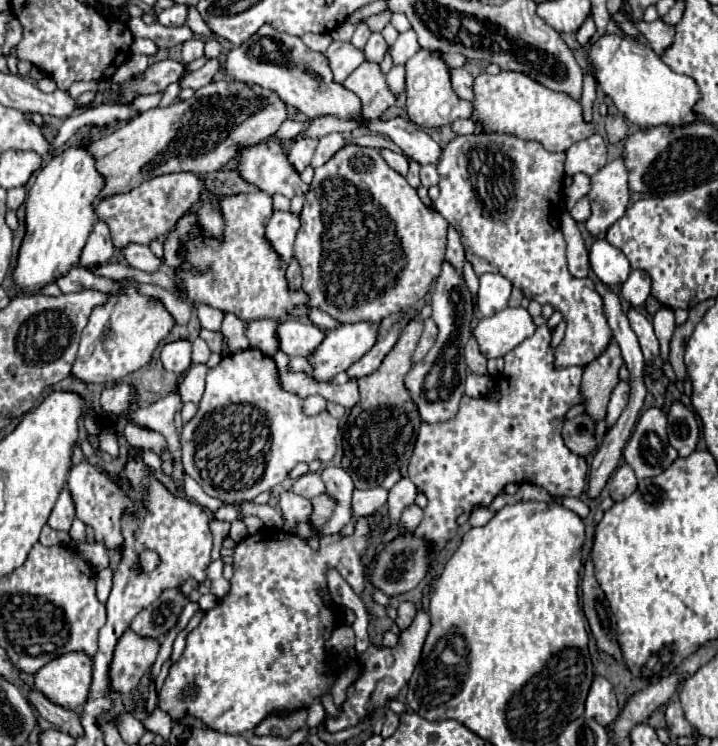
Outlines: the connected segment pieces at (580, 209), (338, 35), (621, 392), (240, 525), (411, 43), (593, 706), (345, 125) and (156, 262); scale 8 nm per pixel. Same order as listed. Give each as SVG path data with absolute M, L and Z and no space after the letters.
M582 196L582 198L576 202L576 206L570 210L570 214L572 214L572 218L574 218L576 222L584 222L584 220L588 220L590 214L592 214L590 198L588 198L588 196Z
M344 22L344 24L340 24L336 30L332 30L330 36L332 36L334 40L350 40L350 38L352 38L352 32L354 32L354 24Z
M620 382L614 388L612 398L610 398L610 404L608 404L608 416L606 416L608 426L612 426L618 420L618 416L622 414L622 410L626 408L626 404L628 404L628 392L630 392L628 382Z
M238 518L238 520L235 520L231 523L229 537L232 538L235 542L238 543L244 540L244 538L248 537L248 535L249 533L242 518Z
M406 30L398 36L398 40L392 46L392 58L394 64L406 64L408 58L412 58L416 54L416 50L420 50L420 44L416 40L416 32L414 30Z
M596 676L588 698L586 698L586 718L596 718L596 722L600 722L602 726L610 726L620 714L618 702L616 702L616 694L612 684L604 678L604 676Z
M316 118L312 120L310 128L306 132L302 132L298 138L302 136L312 136L312 138L322 138L326 134L332 134L332 132L342 132L342 134L348 134L356 128L356 122L334 122L334 118Z
M128 244L122 248L122 256L132 268L138 268L142 272L156 272L162 266L160 258L156 258L146 244Z

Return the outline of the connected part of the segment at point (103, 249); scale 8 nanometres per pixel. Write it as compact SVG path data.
M98 220L82 250L80 264L86 266L88 270L94 270L98 264L108 262L112 252L114 252L114 246L112 246L112 238L110 238L110 228L104 220Z

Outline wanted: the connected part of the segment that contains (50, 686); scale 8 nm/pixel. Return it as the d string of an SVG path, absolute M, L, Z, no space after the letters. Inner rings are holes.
M68 652L50 660L36 672L34 688L52 702L78 710L92 684L92 658L84 652Z

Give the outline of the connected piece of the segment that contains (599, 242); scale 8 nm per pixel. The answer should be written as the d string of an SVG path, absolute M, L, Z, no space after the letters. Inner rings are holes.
M598 236L590 248L590 266L598 280L608 286L622 284L630 274L630 262L626 254L612 246L604 236Z

